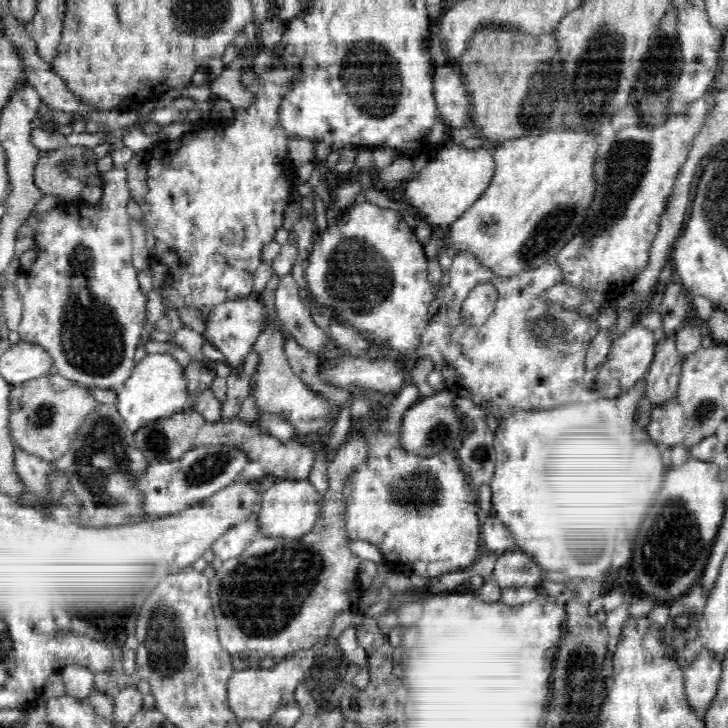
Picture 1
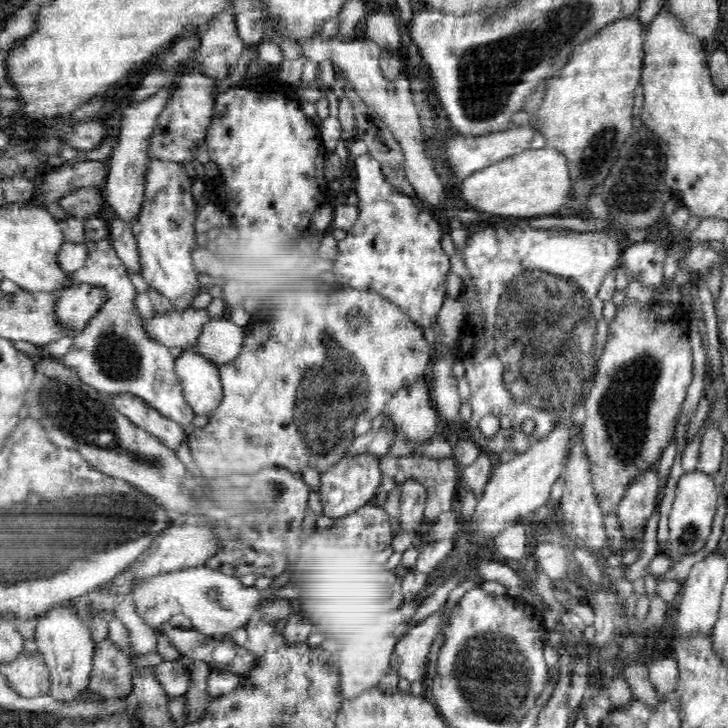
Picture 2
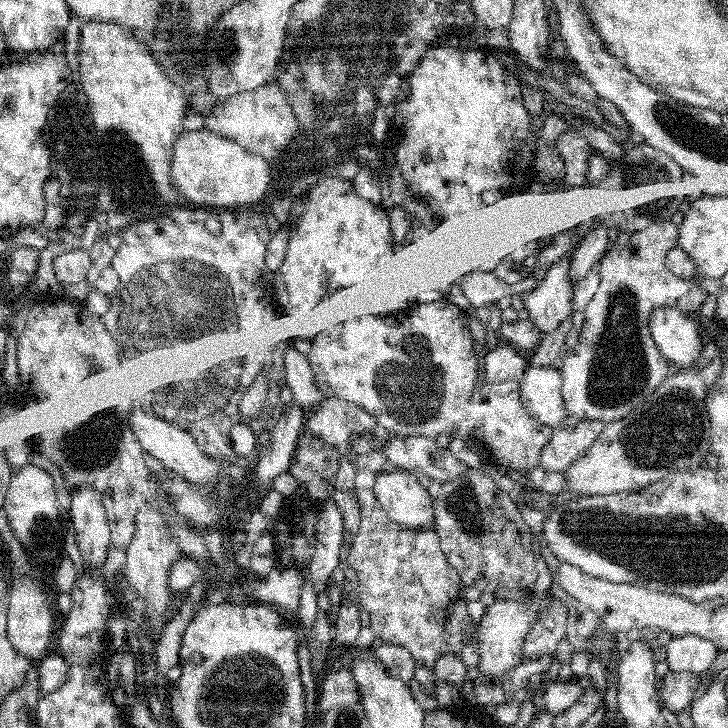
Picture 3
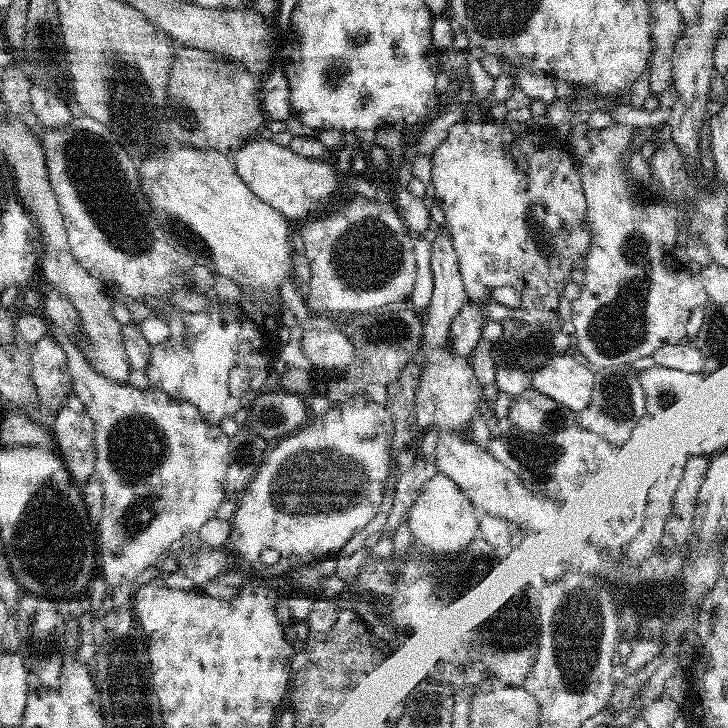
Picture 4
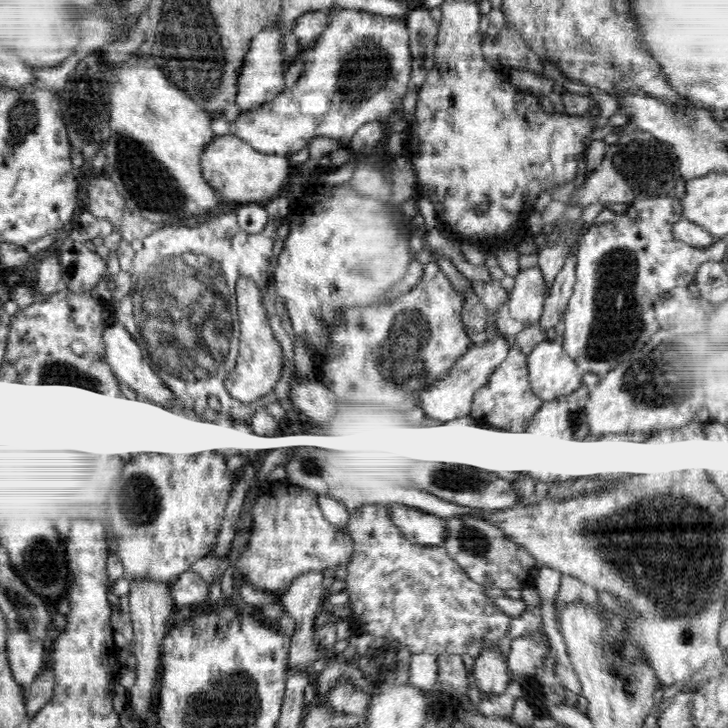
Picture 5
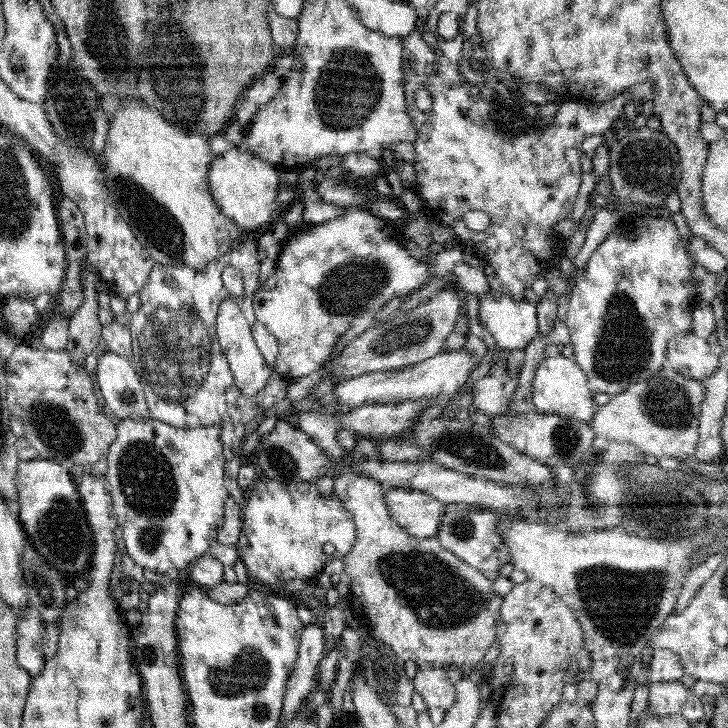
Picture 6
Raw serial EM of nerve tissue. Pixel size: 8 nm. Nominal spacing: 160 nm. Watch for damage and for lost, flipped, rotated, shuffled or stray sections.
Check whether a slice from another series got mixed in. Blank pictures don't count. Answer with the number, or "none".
none

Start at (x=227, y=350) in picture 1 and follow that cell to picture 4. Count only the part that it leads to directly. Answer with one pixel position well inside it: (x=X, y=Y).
(x=466, y=330)

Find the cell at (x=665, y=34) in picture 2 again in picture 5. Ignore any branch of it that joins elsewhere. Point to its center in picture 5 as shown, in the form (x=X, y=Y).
(x=8, y=179)

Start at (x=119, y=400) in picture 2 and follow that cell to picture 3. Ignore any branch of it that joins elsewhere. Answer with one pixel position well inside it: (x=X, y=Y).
(x=563, y=446)

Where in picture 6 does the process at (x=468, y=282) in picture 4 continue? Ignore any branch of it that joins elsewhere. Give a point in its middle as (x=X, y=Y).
(x=523, y=186)

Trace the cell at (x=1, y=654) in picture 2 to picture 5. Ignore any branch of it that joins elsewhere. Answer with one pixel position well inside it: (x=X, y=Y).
(x=673, y=726)

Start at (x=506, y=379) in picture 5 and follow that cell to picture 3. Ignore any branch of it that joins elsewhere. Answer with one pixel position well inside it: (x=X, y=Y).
(x=414, y=372)

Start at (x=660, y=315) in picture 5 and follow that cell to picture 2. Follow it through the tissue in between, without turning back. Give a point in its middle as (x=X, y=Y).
(x=80, y=304)

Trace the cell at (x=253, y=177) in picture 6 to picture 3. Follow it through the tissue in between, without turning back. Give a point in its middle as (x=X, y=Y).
(x=205, y=169)

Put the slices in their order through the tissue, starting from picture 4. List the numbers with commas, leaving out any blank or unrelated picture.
4, 1, 6, 5, 3, 2

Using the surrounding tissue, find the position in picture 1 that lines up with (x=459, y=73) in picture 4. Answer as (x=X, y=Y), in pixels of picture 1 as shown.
(x=246, y=87)

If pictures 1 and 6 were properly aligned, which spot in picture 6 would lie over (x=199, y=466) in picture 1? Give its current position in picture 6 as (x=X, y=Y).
(x=520, y=466)

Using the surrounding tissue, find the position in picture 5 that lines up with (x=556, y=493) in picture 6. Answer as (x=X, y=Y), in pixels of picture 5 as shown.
(x=565, y=516)

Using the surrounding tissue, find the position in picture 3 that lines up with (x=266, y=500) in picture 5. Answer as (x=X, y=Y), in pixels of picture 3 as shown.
(x=277, y=504)

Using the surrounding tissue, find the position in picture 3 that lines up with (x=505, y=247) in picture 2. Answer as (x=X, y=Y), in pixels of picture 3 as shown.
(x=216, y=243)

